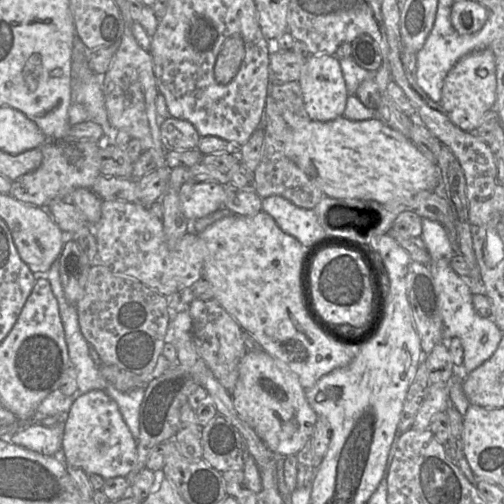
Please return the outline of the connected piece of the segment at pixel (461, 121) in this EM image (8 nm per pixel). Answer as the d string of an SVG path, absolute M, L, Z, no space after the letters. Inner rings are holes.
M489 48L478 50L459 59L450 69L443 82L439 103L454 125L470 133L479 126L483 117L494 108L496 85L493 51Z

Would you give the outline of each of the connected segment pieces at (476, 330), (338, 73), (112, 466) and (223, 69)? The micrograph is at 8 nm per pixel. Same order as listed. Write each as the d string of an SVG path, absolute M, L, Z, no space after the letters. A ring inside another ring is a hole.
M422 218L422 233L426 249L430 255L429 268L433 275L439 306L443 320L443 342L458 337L463 345L463 367L469 373L489 359L497 349L503 332L496 323L479 316L472 304L472 292L463 279L452 269L450 261L458 252L448 232L441 223L428 218Z
M311 54L305 58L298 82L303 94L304 107L311 120L326 122L343 116L349 93L339 59L335 55Z
M103 390L89 391L76 399L69 410L60 458L86 474L98 474L105 480L127 477L137 458L137 441L124 422L117 403Z
M239 34L226 39L218 54L214 74L220 84L228 84L237 75L245 57L245 45Z

